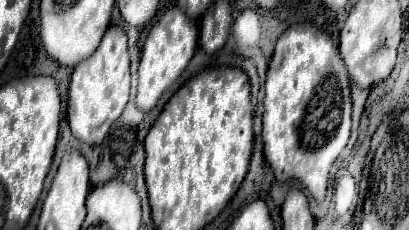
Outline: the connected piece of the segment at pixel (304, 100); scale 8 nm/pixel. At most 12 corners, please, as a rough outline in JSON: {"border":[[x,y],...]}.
{"border":[[299,23],[267,71],[263,153],[321,203],[351,133],[351,81]]}

